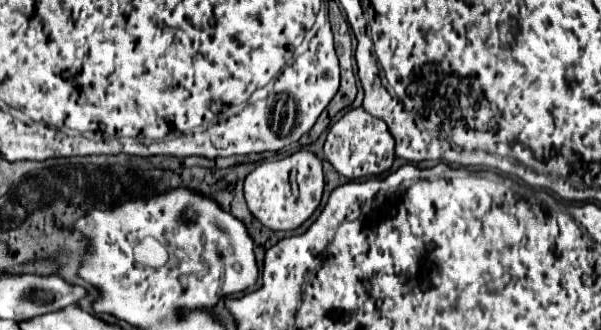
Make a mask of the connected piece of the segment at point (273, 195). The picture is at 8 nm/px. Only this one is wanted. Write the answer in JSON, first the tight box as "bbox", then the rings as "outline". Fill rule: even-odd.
{"bbox":[245,150,323,230],"outline":[[[299,150],[281,160],[264,161],[245,178],[245,200],[251,214],[271,230],[295,230],[299,228],[319,206],[323,195],[323,166],[321,160],[309,152]],[[293,182],[297,184],[297,194],[293,192]]]}

